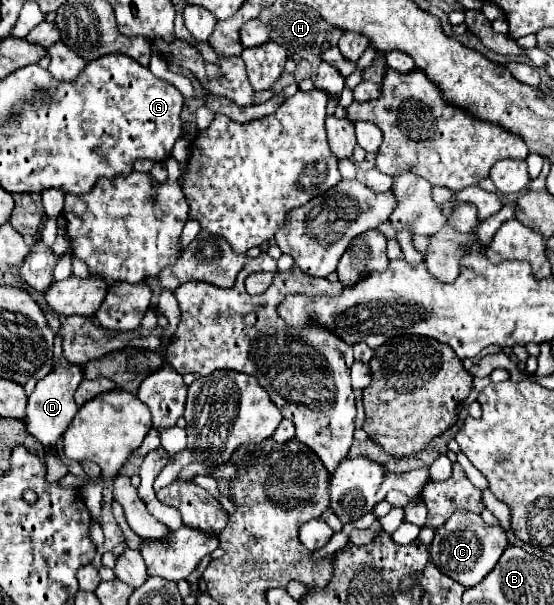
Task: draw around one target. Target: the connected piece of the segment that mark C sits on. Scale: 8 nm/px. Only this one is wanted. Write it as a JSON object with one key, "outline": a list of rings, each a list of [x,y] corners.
{"outline":[[[456,511],[456,515],[448,519],[448,523],[436,529],[434,541],[430,543],[428,551],[430,551],[430,561],[444,575],[458,581],[464,587],[474,587],[494,569],[506,547],[508,547],[508,537],[502,527],[486,525],[482,517],[476,513]]]}

